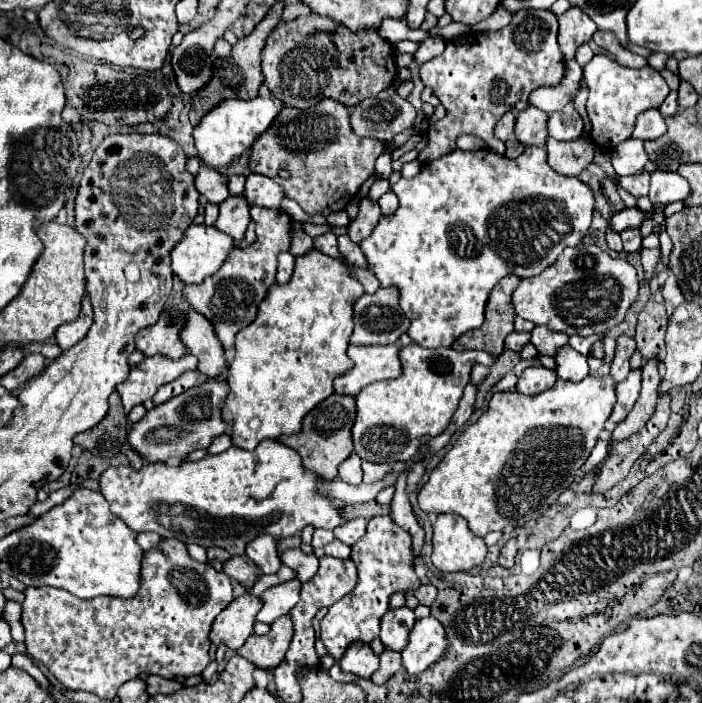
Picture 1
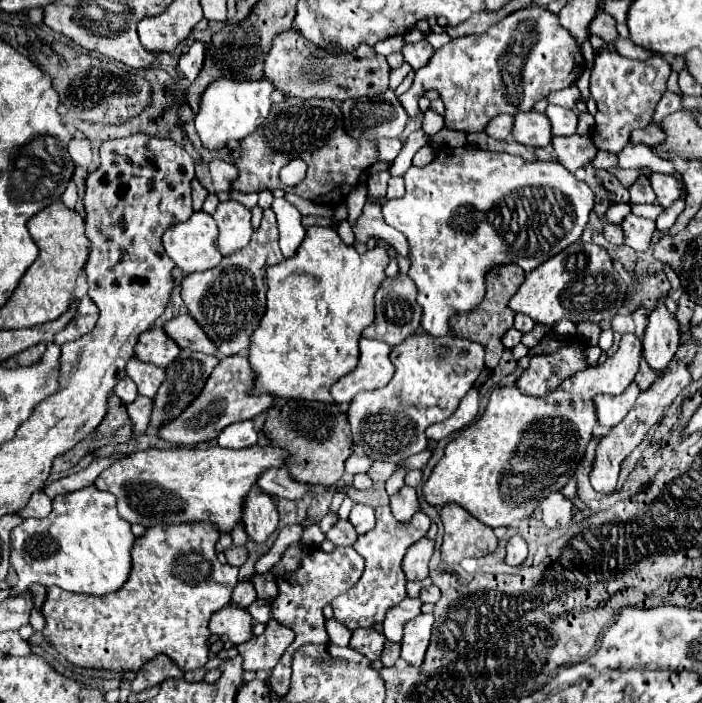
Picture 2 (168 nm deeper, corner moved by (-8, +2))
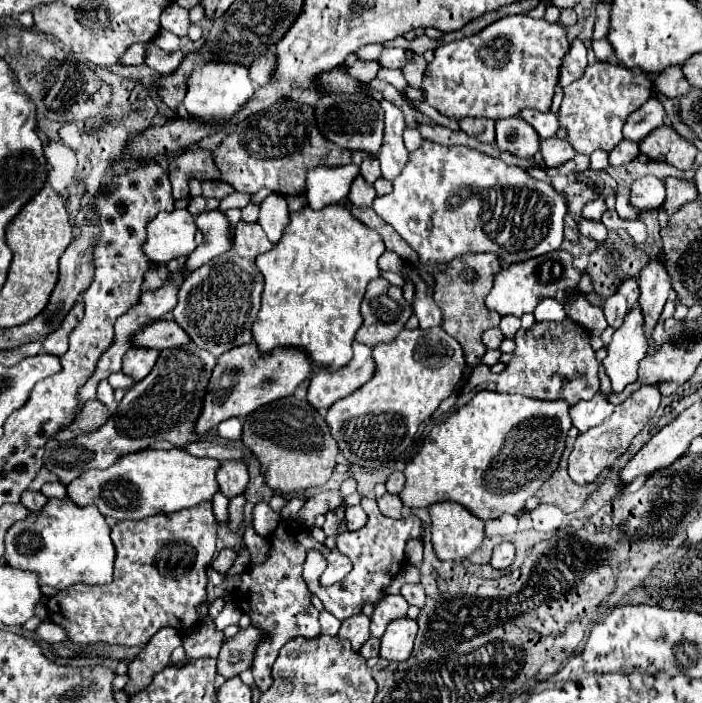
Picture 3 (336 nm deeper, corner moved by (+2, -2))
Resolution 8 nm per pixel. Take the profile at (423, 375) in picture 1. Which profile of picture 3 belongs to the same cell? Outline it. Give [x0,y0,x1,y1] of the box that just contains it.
[326,327,466,469]

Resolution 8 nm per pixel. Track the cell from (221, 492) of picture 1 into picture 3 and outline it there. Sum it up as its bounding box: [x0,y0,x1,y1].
[68,449,220,519]

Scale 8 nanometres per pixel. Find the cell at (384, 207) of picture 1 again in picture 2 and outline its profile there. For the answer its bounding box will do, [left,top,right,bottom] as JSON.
[388,177,404,199]

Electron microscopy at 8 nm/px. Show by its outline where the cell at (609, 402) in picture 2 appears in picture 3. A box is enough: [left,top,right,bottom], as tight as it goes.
[570,365,614,433]

